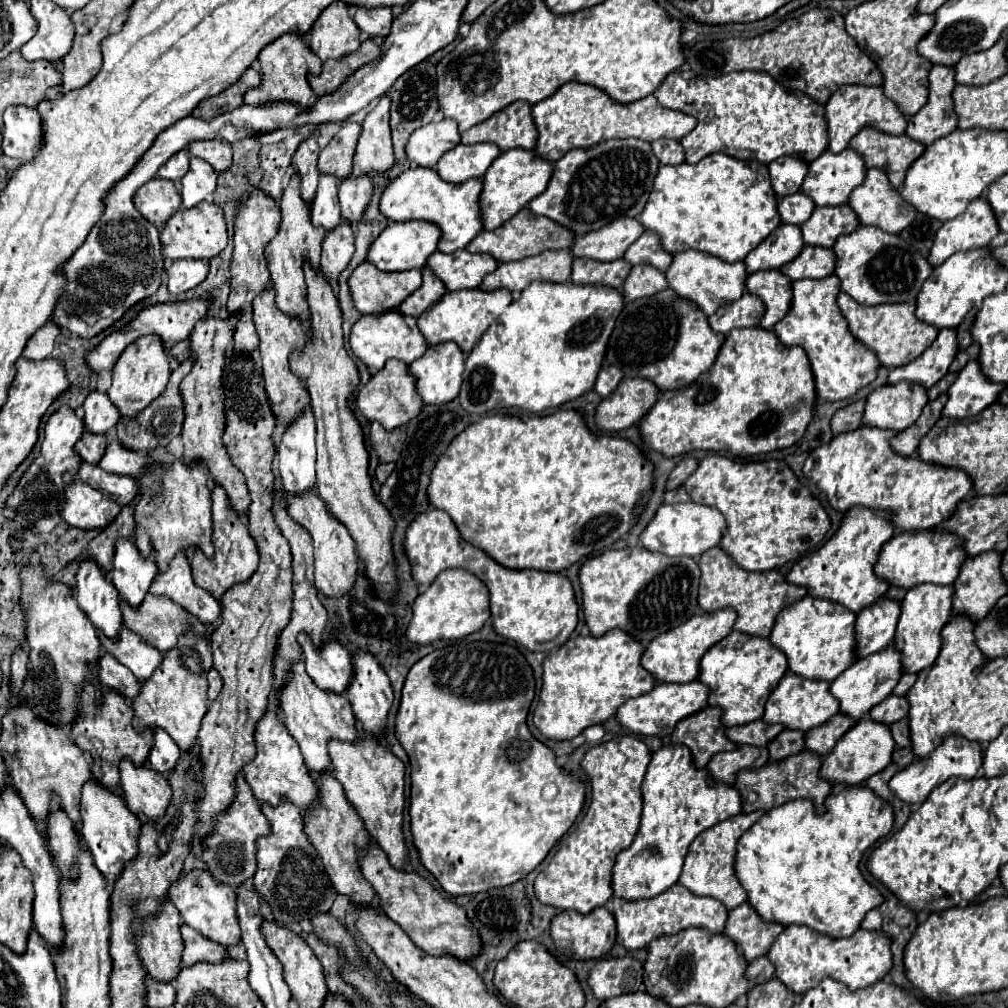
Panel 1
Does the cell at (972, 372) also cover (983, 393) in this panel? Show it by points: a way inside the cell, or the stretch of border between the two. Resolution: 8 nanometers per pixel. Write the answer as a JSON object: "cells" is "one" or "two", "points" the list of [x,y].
{"cells":"one","points":[[978,383]]}

